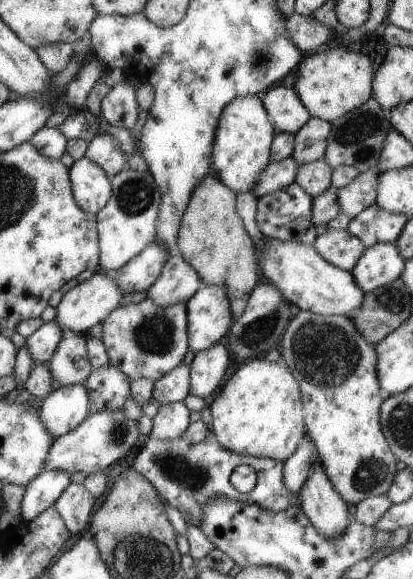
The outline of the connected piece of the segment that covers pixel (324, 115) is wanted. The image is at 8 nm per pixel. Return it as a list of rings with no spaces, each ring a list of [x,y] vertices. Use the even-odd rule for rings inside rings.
[[[332,47],[327,52],[317,51],[301,62],[293,72],[299,76],[293,87],[311,117],[331,123],[373,97],[373,68],[371,58],[365,54]]]

